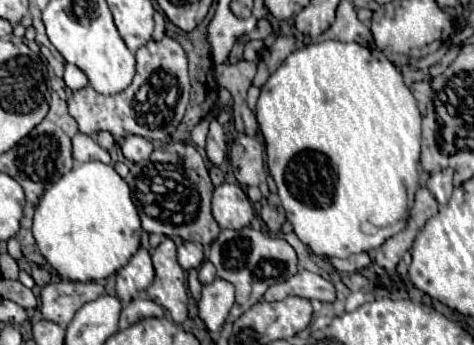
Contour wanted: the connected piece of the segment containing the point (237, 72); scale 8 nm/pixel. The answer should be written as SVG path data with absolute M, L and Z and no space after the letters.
M238 61L236 65L222 63L222 65L216 65L214 69L216 83L232 93L234 111L242 117L244 133L252 137L258 133L258 123L254 113L246 105L246 91L252 85L254 75L256 75L256 63L250 63L250 61Z

